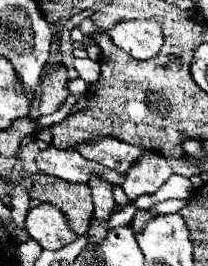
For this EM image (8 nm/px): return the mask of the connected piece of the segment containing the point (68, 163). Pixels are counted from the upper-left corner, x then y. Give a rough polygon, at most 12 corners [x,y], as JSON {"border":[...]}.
{"border":[[48,145],[36,165],[70,183],[88,183],[100,175],[112,185],[124,183],[116,173],[78,151]]}

